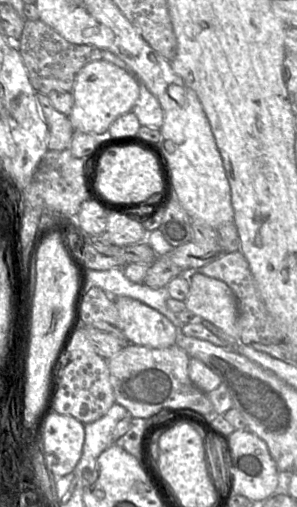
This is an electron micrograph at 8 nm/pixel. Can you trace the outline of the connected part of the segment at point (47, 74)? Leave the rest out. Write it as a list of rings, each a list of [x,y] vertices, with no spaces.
[[[40,19],[25,20],[17,49],[33,88],[43,94],[53,90],[71,92],[78,72],[86,64],[102,59],[101,49],[93,45],[71,43]]]

